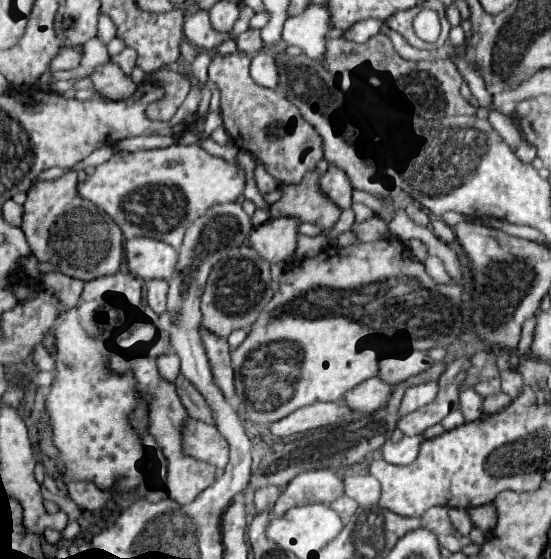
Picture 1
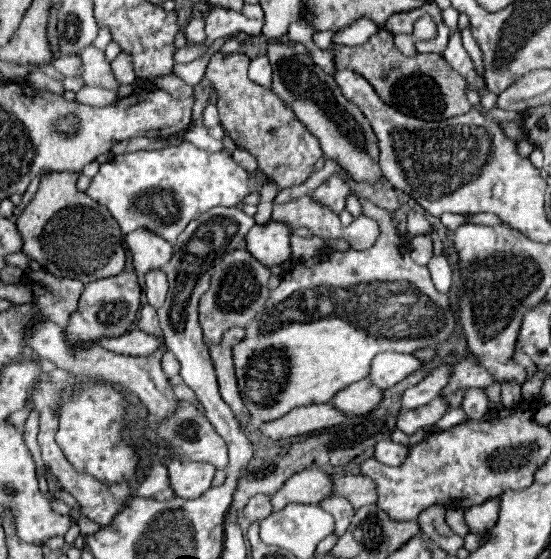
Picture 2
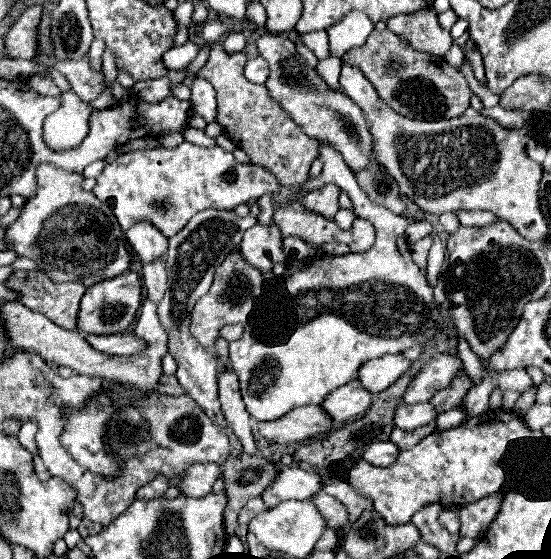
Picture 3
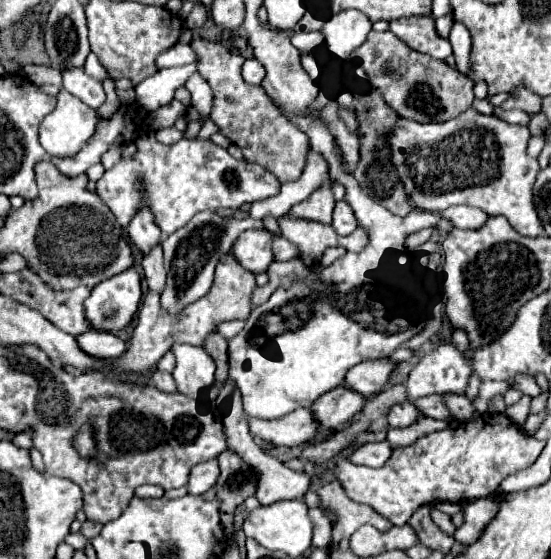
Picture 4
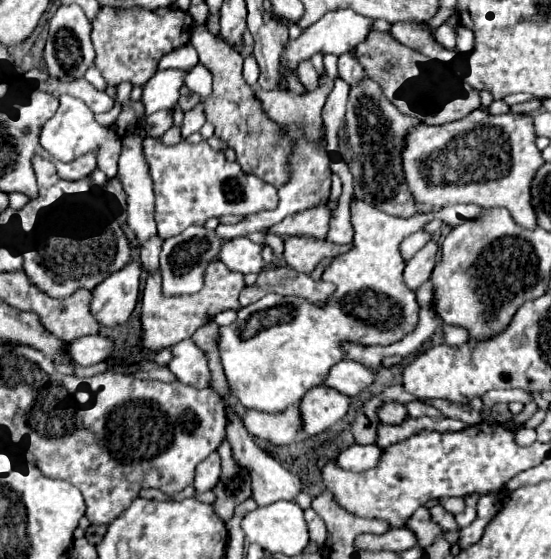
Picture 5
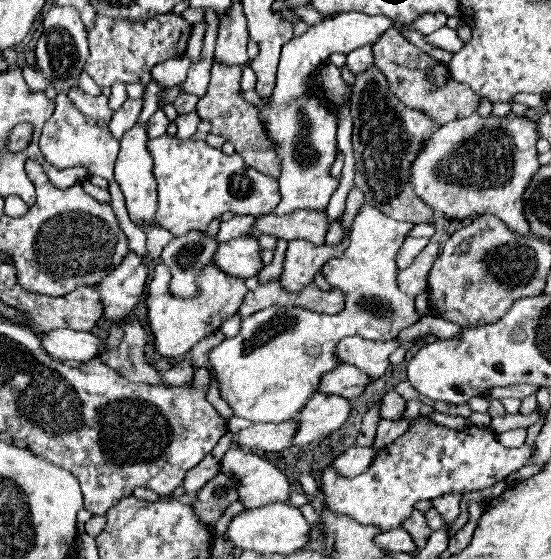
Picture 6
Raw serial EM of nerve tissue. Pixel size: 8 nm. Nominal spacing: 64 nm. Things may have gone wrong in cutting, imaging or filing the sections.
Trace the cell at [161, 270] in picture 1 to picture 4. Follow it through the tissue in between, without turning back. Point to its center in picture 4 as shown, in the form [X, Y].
[146, 235]

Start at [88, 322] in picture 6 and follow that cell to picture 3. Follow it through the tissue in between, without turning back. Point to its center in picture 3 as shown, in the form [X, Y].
[60, 302]

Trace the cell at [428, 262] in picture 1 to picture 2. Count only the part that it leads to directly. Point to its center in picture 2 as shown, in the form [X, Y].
[442, 273]

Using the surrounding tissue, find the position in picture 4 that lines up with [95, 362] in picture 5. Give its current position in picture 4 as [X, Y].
[95, 360]

